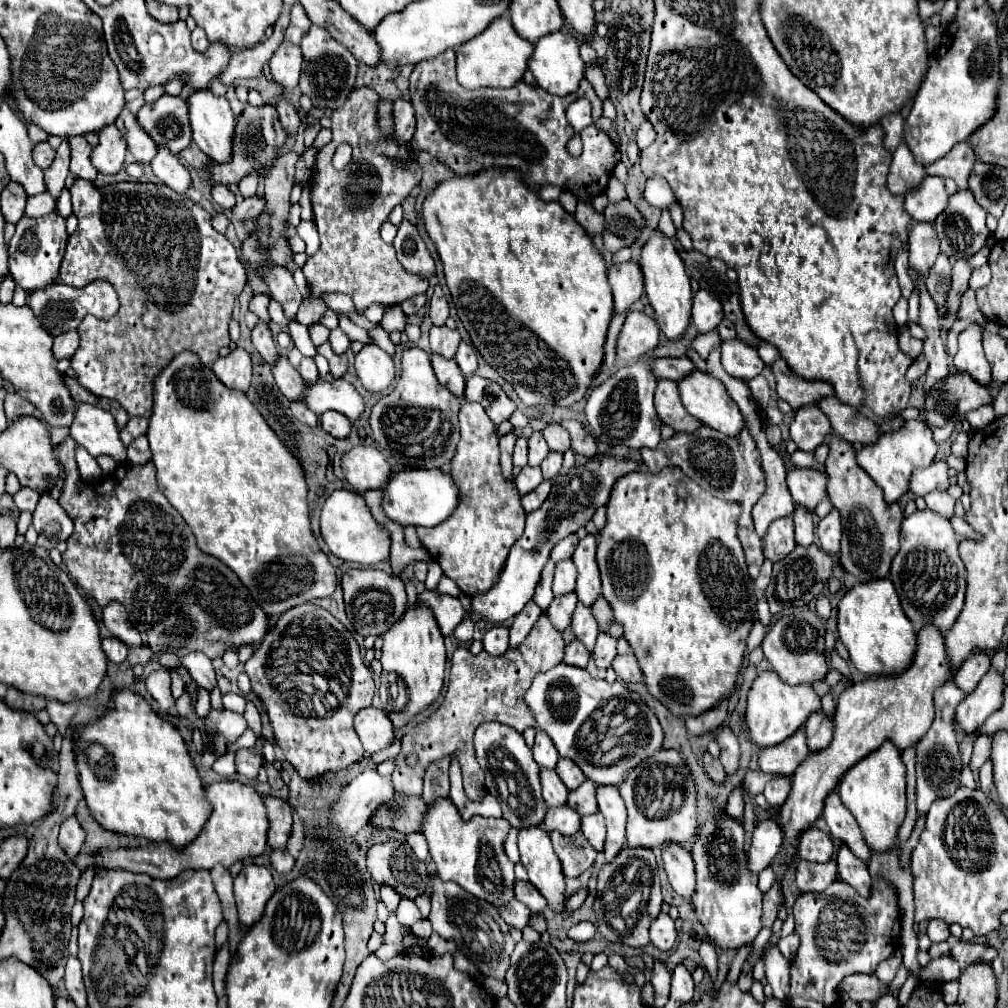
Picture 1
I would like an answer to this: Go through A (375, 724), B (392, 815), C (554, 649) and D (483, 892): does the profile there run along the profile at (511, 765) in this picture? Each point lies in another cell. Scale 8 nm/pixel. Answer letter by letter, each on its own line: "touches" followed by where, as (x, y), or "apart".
A: apart
B: apart
C: touches (473, 746)
D: touches (507, 821)

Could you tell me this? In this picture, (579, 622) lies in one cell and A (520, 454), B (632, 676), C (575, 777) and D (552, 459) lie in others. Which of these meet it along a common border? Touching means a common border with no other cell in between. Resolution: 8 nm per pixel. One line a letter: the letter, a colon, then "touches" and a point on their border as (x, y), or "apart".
A: apart
B: apart
C: apart
D: apart

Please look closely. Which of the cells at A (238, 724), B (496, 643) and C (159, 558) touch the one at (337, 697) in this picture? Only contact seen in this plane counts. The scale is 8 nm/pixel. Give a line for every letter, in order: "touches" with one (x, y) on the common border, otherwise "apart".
A: apart
B: apart
C: touches (262, 639)

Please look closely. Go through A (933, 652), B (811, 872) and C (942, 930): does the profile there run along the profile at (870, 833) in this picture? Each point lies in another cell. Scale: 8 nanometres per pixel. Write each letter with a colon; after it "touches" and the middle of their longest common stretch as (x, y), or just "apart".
A: touches (866, 756)
B: apart
C: apart

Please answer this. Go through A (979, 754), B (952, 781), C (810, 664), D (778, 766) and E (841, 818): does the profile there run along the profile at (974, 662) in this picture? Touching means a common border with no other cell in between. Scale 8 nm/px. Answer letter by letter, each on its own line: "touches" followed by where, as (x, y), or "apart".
A: apart
B: touches (959, 688)
C: apart
D: apart
E: apart

